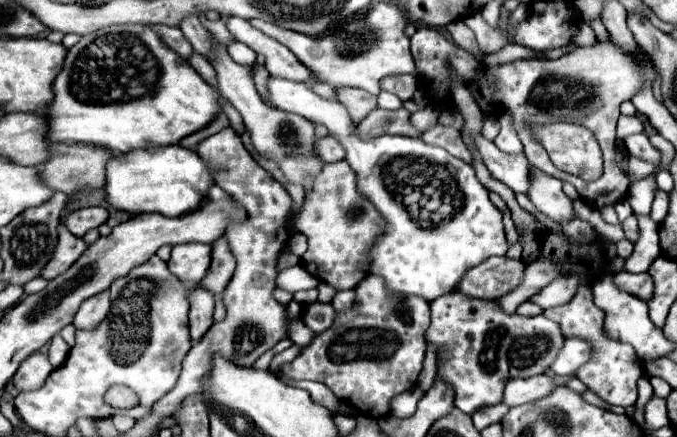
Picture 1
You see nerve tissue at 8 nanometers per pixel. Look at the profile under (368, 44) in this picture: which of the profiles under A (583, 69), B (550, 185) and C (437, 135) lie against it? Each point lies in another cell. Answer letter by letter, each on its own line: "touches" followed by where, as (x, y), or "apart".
A: touches (412, 56)
B: apart
C: apart

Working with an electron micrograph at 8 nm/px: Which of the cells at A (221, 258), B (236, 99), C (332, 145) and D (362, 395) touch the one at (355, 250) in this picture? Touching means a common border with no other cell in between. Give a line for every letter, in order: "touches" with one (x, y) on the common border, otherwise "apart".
A: apart
B: touches (313, 178)
C: touches (334, 162)
D: touches (360, 281)

